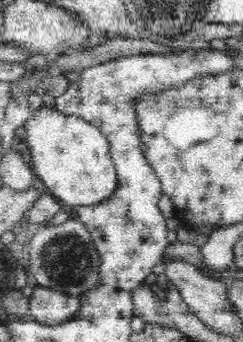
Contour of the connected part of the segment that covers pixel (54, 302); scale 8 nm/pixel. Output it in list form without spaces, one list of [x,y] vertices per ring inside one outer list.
[[[36,285],[31,291],[24,318],[41,324],[63,324],[73,319],[79,307],[79,296]]]

